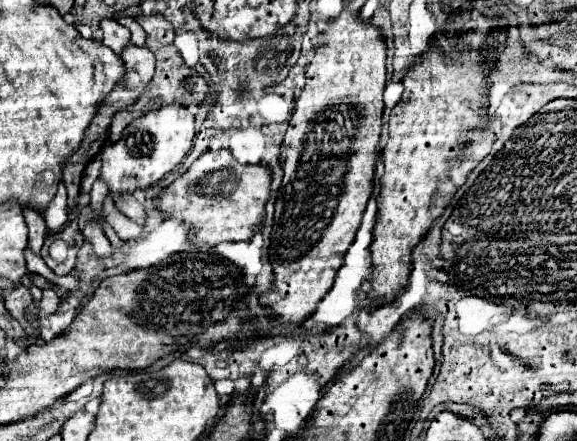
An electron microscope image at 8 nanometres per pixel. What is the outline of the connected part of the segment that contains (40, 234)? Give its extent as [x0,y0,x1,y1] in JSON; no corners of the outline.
[24,209,46,255]

